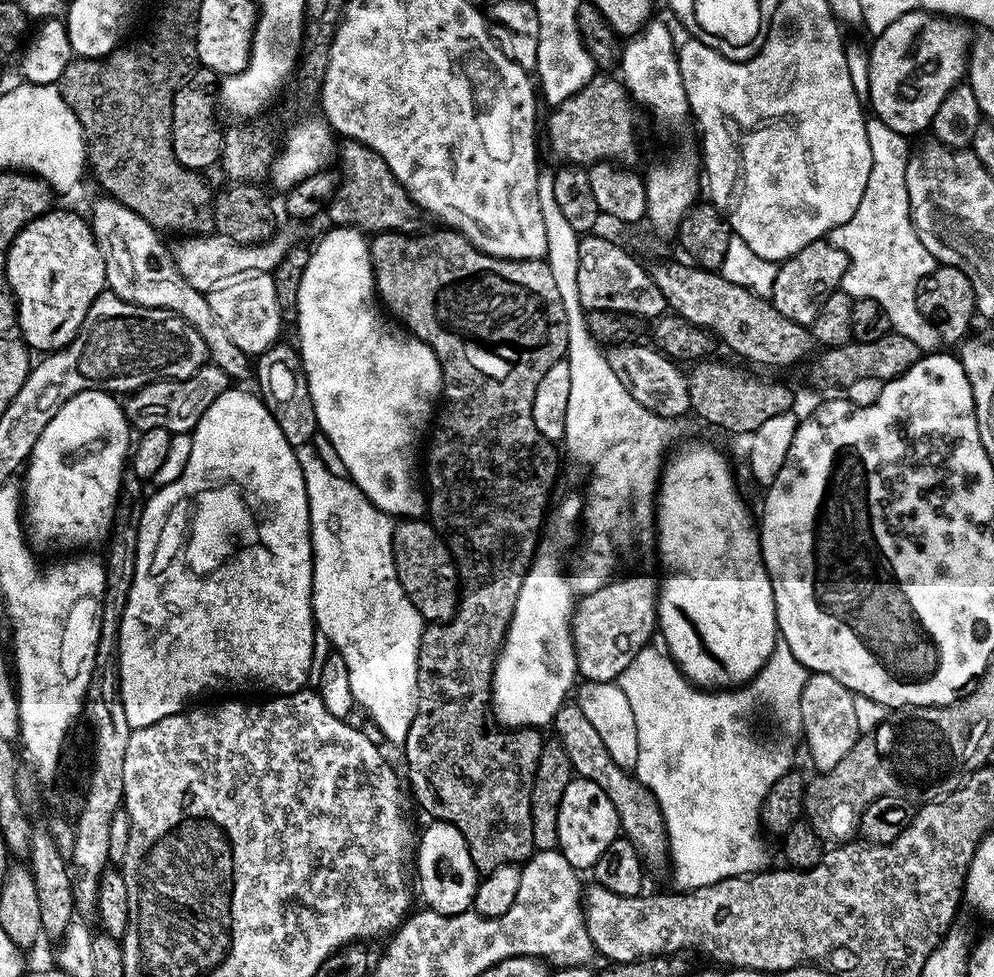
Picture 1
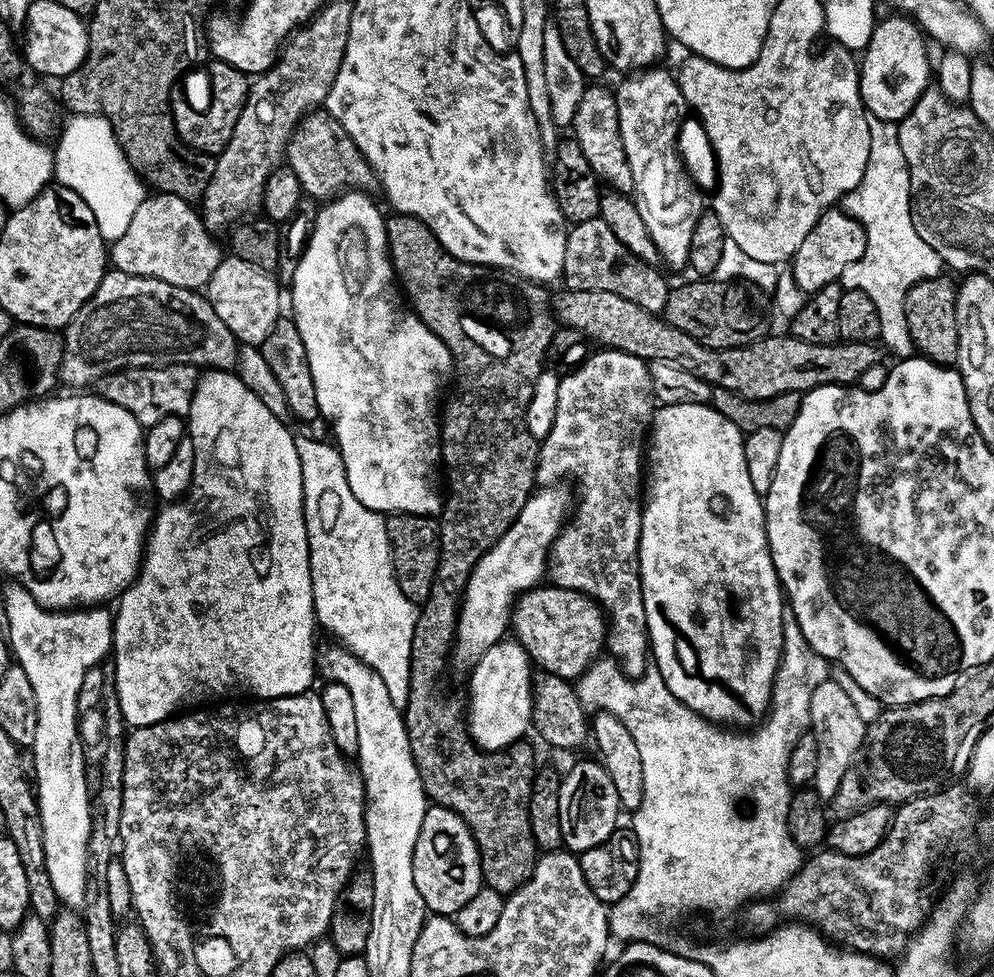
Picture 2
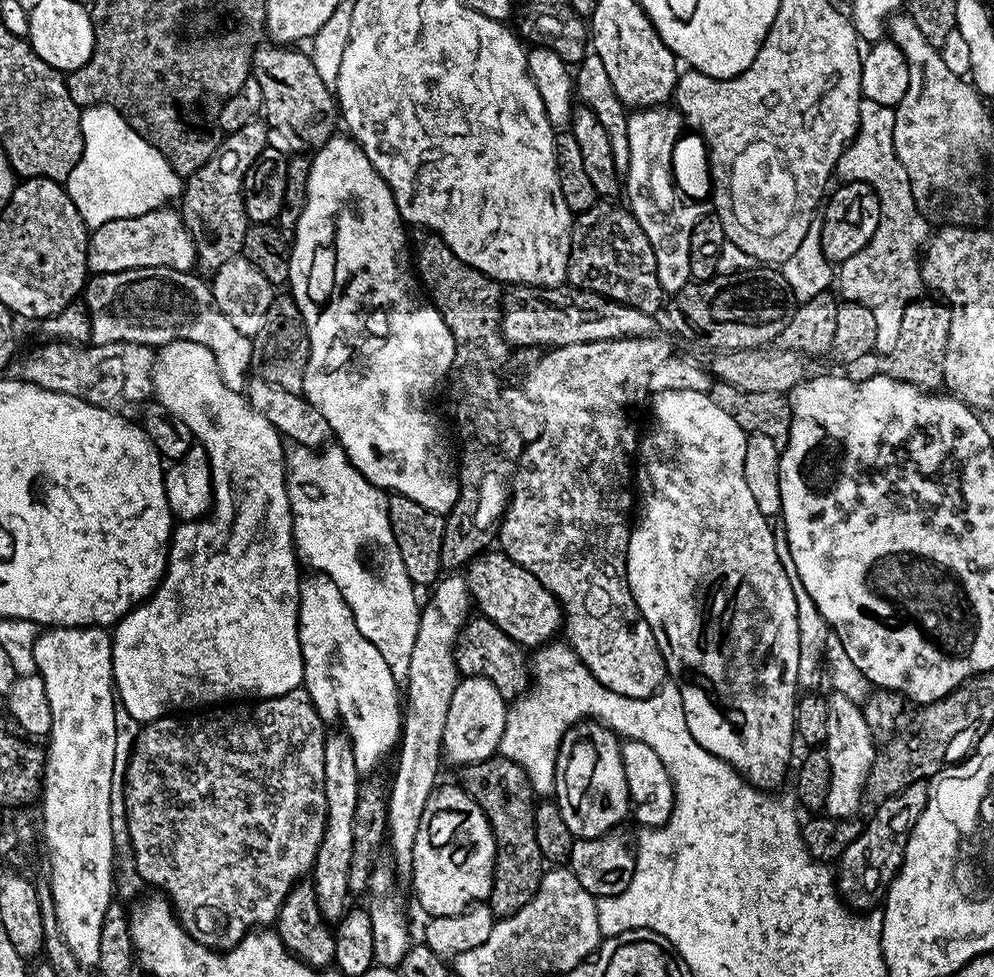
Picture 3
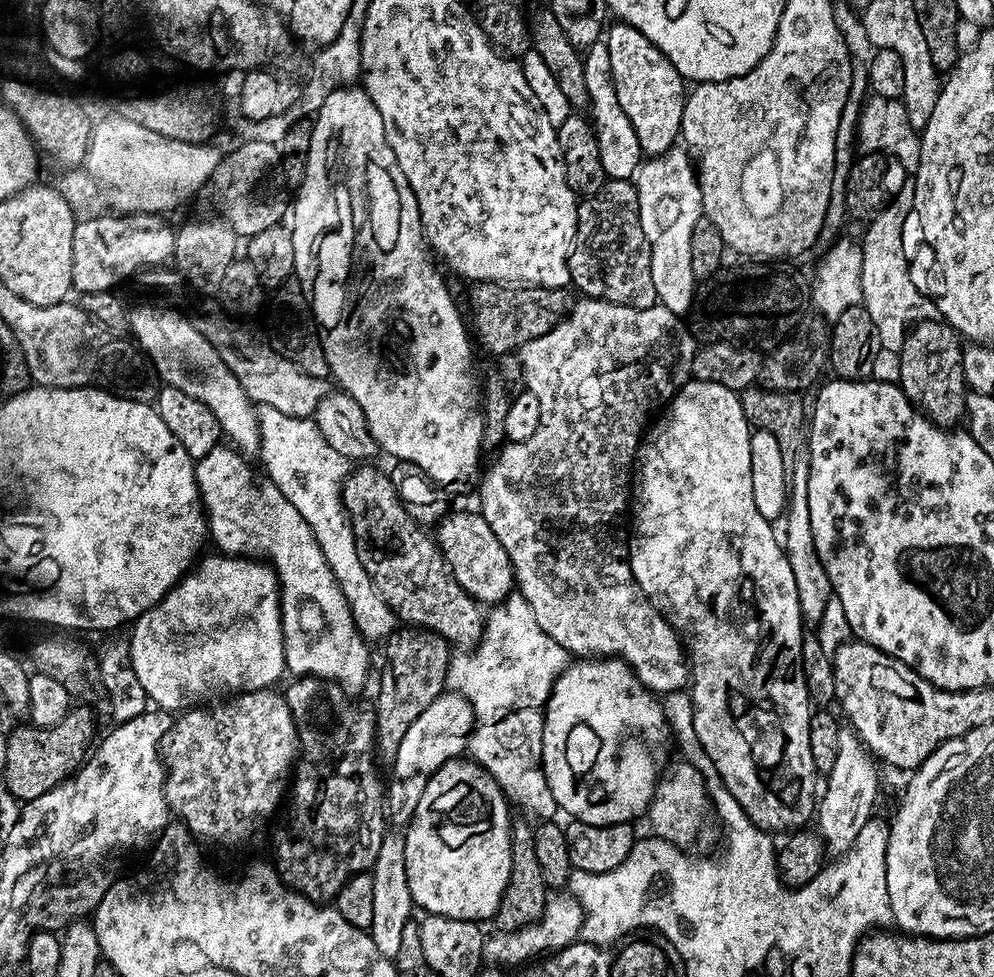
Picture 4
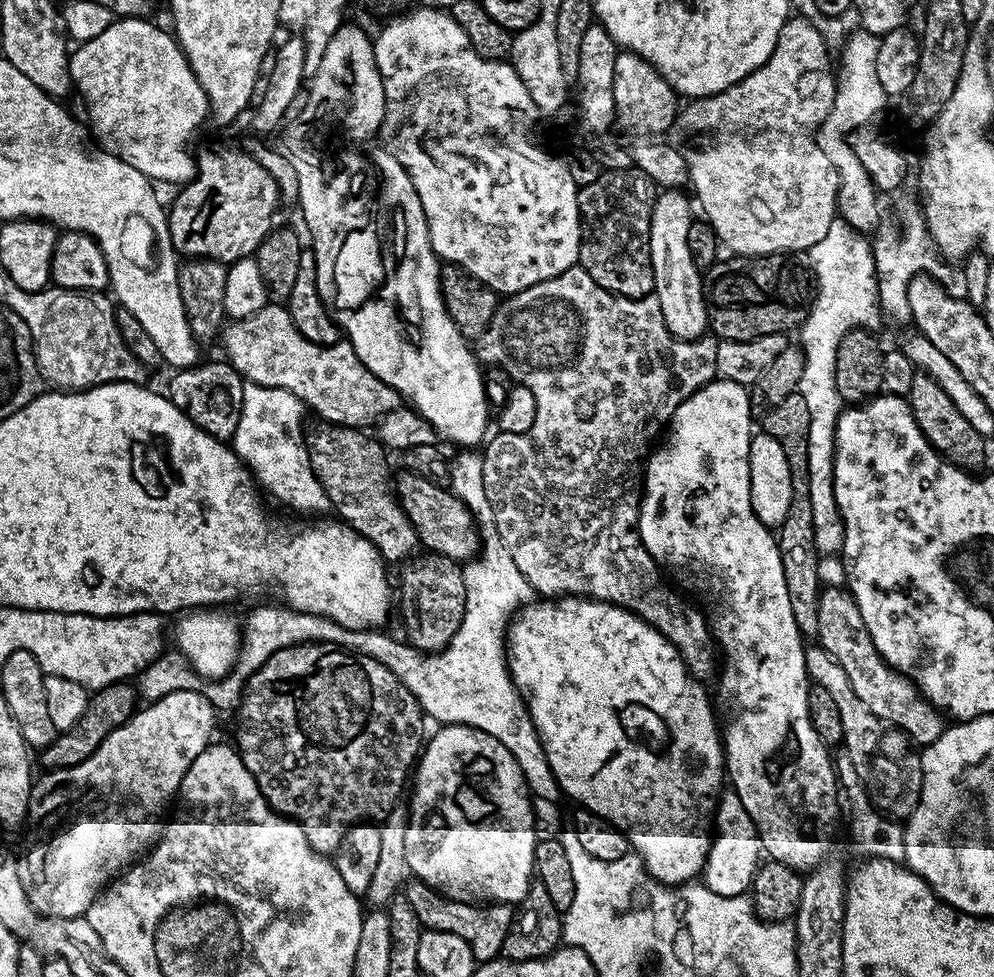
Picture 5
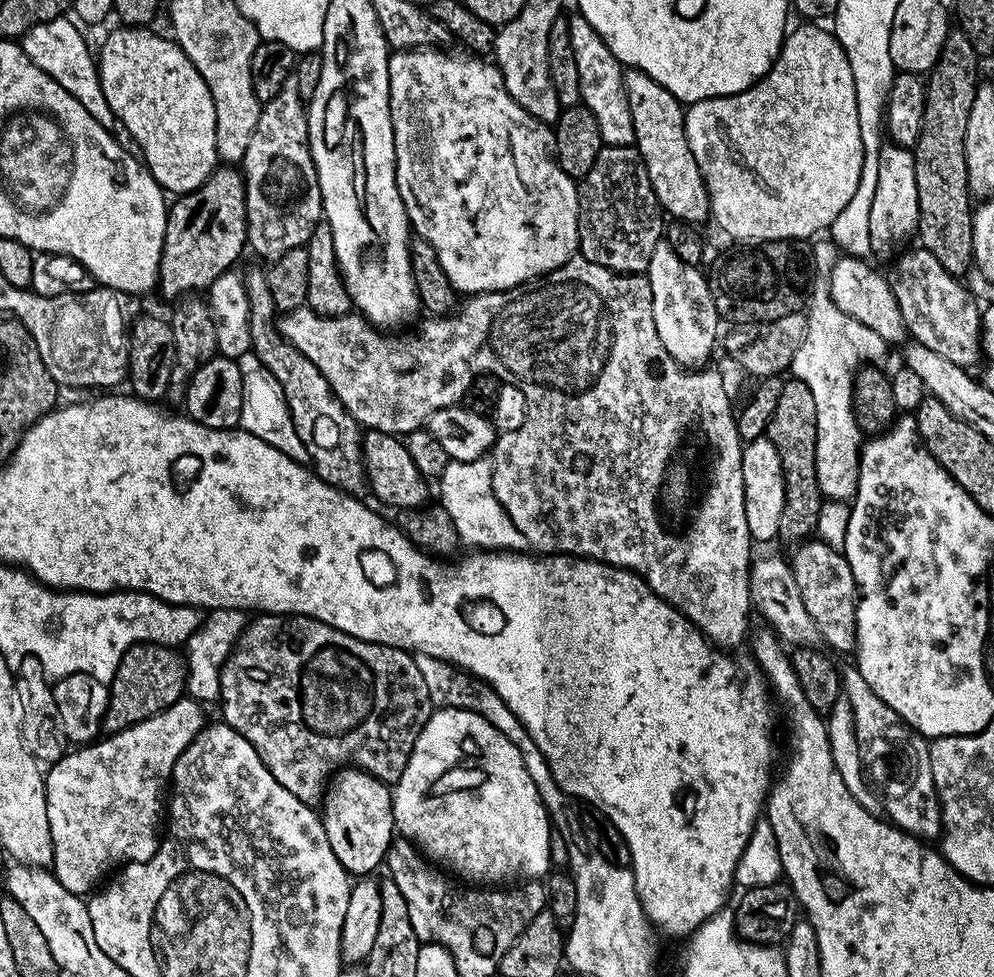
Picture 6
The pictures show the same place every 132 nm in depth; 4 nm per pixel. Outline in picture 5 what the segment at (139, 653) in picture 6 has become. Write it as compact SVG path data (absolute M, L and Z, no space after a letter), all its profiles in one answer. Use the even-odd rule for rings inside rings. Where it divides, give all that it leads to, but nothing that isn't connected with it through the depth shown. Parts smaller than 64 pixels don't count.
M121 682L95 689L88 697L86 710L82 710L82 718L78 718L78 722L74 722L70 730L59 733L56 741L39 753L41 769L73 768L78 762L86 762L86 758L90 758L90 754L94 754L94 750L102 746L106 737L114 734L118 726L122 726L131 718L137 704L138 693L131 683Z

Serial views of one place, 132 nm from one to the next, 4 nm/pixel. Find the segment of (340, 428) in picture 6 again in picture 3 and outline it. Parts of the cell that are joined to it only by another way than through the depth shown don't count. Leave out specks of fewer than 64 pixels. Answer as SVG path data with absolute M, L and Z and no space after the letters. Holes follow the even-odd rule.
M482 614L473 615L460 629L454 655L456 671L461 677L481 676L494 682L497 690L504 695L505 701L515 700L530 683L530 662L525 649L515 644L505 632L498 630L493 620L488 620Z

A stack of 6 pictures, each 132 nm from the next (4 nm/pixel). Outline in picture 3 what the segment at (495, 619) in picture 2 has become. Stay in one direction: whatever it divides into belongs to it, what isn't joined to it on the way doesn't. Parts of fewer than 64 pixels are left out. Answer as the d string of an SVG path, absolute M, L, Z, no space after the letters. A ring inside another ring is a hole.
M445 575L431 589L431 592L432 601L421 607L418 634L414 638L414 654L410 654L410 670L406 681L408 692L406 688L398 751L395 753L396 773L392 776L392 788L390 784L386 792L388 798L386 844L389 849L392 847L391 863L395 871L401 877L404 875L404 878L411 877L412 874L414 838L418 838L418 822L422 822L422 810L426 808L426 798L430 798L432 791L438 787L436 775L440 772L440 760L442 761L444 745L442 734L446 722L446 710L458 683L454 649L460 629L464 627L470 616L468 581L463 575Z

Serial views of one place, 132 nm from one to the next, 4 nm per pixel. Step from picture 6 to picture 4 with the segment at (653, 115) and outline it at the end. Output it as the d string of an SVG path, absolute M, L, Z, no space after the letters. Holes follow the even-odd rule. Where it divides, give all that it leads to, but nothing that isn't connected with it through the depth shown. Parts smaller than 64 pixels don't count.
M623 22L613 25L607 29L606 43L610 50L610 70L614 74L614 94L618 94L618 103L626 110L626 118L630 118L630 126L634 126L638 134L641 153L660 156L673 147L676 136L681 135L686 81L646 34Z

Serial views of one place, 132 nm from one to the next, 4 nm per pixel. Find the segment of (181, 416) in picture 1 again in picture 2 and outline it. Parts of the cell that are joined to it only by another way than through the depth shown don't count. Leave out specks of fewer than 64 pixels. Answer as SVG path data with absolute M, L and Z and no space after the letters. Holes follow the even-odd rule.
M161 364L159 368L119 368L98 381L99 395L130 410L145 429L154 426L164 416L187 417L192 401L192 389L198 379L194 364ZM136 388L140 393L136 396Z

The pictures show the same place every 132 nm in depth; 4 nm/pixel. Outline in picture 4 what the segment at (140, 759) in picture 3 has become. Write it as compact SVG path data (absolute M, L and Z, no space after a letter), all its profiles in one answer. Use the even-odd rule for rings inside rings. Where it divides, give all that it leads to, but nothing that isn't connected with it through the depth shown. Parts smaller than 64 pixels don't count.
M261 690L258 692L241 692L225 699L223 702L213 703L211 706L197 706L187 709L175 717L172 728L162 738L160 743L160 758L164 762L164 793L168 803L168 811L173 817L181 820L187 831L191 832L197 841L205 842L209 840L212 844L221 844L224 848L236 848L239 844L247 842L251 836L256 836L264 828L264 823L276 812L276 807L280 804L280 799L286 796L286 781L294 768L294 761L298 756L298 729L296 720L292 717L292 711L287 699L280 696L276 690Z

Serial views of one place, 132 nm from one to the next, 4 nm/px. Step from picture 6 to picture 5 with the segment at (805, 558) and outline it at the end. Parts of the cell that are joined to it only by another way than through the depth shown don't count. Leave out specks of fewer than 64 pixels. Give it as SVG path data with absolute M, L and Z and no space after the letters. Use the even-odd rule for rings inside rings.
M825 587L821 591L818 602L818 634L815 639L819 647L828 651L834 662L842 666L846 678L850 678L850 686L854 686L854 694L858 694L862 706L866 706L870 714L874 714L885 725L893 724L908 732L909 738L919 746L932 744L942 735L946 727L945 717L929 705L921 696L919 688L907 676L891 668L882 654L878 654L851 592L843 587Z

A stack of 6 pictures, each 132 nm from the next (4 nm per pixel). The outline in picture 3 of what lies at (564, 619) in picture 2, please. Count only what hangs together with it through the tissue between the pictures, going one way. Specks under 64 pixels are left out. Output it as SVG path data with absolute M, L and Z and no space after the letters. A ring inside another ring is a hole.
M485 551L467 565L466 579L471 599L488 620L493 620L498 630L505 632L510 639L528 650L535 650L551 641L552 636L561 631L562 613L560 603L518 562L504 555L503 551Z

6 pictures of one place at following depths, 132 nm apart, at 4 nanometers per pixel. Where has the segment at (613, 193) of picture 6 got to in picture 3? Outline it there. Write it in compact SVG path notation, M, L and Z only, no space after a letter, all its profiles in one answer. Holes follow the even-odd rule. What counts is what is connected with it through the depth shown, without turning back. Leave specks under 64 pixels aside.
M597 202L593 208L579 213L572 222L572 245L568 255L567 283L573 288L584 288L588 292L597 292L607 300L617 300L620 304L629 304L649 314L661 311L666 294L658 282L654 250L650 246L650 238L638 226L636 217L627 207L619 208L616 202Z

